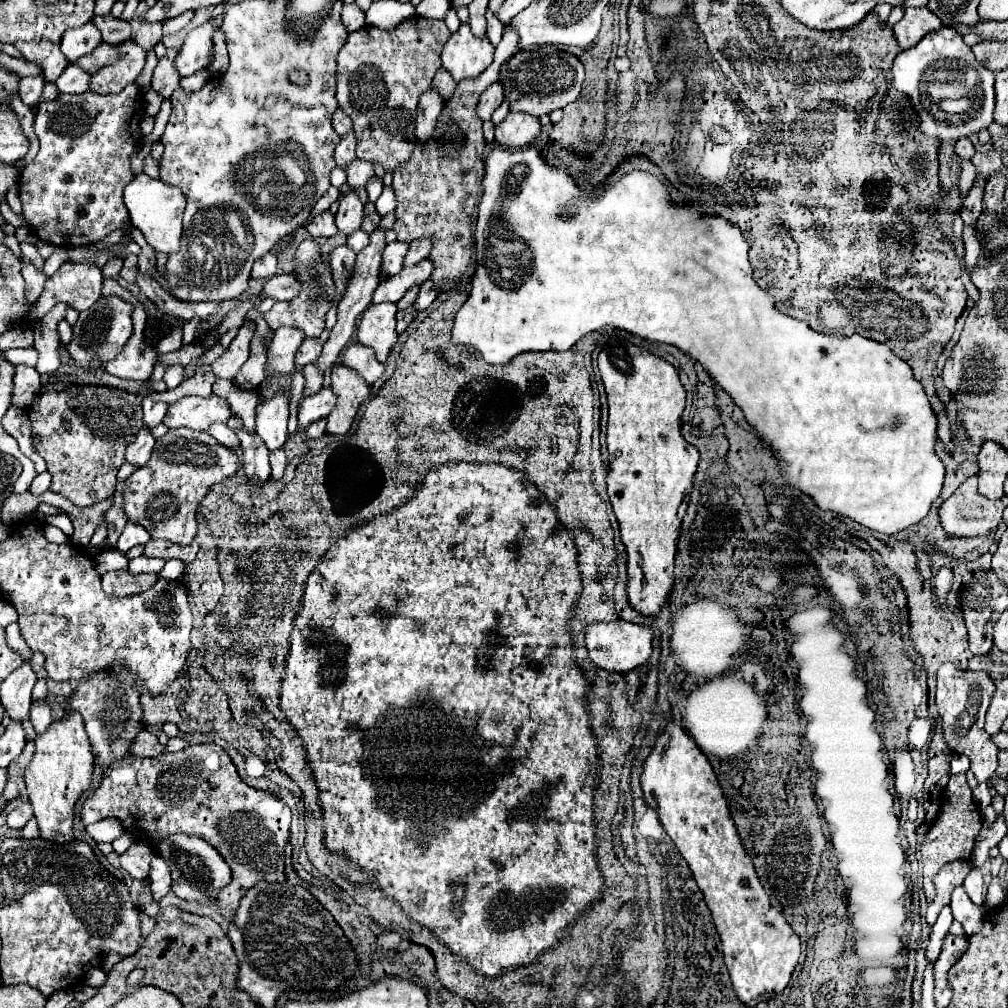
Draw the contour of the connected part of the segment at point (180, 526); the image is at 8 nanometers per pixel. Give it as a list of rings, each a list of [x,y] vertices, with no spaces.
[[[169,429],[157,439],[147,465],[137,469],[125,483],[123,509],[129,521],[143,525],[153,539],[187,545],[197,533],[197,509],[211,485],[235,475],[241,469],[237,451],[225,449],[209,433],[191,429]]]

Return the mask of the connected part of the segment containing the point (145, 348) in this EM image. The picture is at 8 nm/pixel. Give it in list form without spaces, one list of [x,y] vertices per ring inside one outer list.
[[[123,289],[121,299],[125,301],[133,301],[133,335],[131,339],[127,341],[127,345],[123,347],[123,351],[113,359],[109,361],[103,369],[115,377],[121,377],[121,379],[135,379],[135,381],[149,381],[151,377],[151,371],[155,369],[157,365],[157,357],[159,353],[145,343],[145,319],[147,319],[147,313],[143,309],[143,305],[137,301],[137,297],[129,291],[129,289]]]

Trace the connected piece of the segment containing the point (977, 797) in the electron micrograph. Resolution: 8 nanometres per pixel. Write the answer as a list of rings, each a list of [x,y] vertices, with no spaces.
[[[979,783],[975,789],[973,789],[973,801],[979,805],[979,807],[987,807],[991,803],[991,791],[987,787],[987,783]]]

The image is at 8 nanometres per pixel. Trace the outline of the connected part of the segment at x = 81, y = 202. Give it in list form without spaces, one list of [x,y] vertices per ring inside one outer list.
[[[127,85],[121,93],[117,95],[97,95],[97,93],[81,93],[81,95],[59,95],[57,99],[53,101],[43,101],[39,107],[37,107],[37,113],[35,113],[35,135],[39,137],[39,153],[35,157],[35,161],[31,165],[27,165],[23,171],[21,171],[21,177],[19,177],[19,199],[23,203],[23,217],[27,221],[27,225],[35,231],[35,235],[47,243],[53,243],[57,247],[75,247],[75,245],[91,245],[93,241],[99,241],[103,237],[107,237],[109,233],[113,233],[115,229],[119,229],[125,219],[127,219],[127,209],[123,205],[123,187],[131,181],[133,173],[131,173],[131,167],[129,167],[129,155],[131,151],[139,145],[139,139],[141,139],[141,129],[139,129],[139,121],[143,117],[143,99],[141,99],[141,93],[135,85]]]

